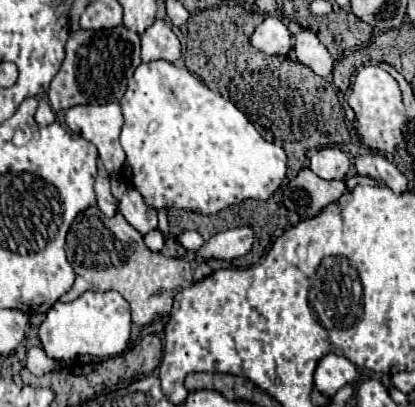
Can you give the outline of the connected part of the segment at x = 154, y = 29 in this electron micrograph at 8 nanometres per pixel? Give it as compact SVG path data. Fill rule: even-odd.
M156 19L142 35L142 61L178 61L180 59L180 41L164 19Z

